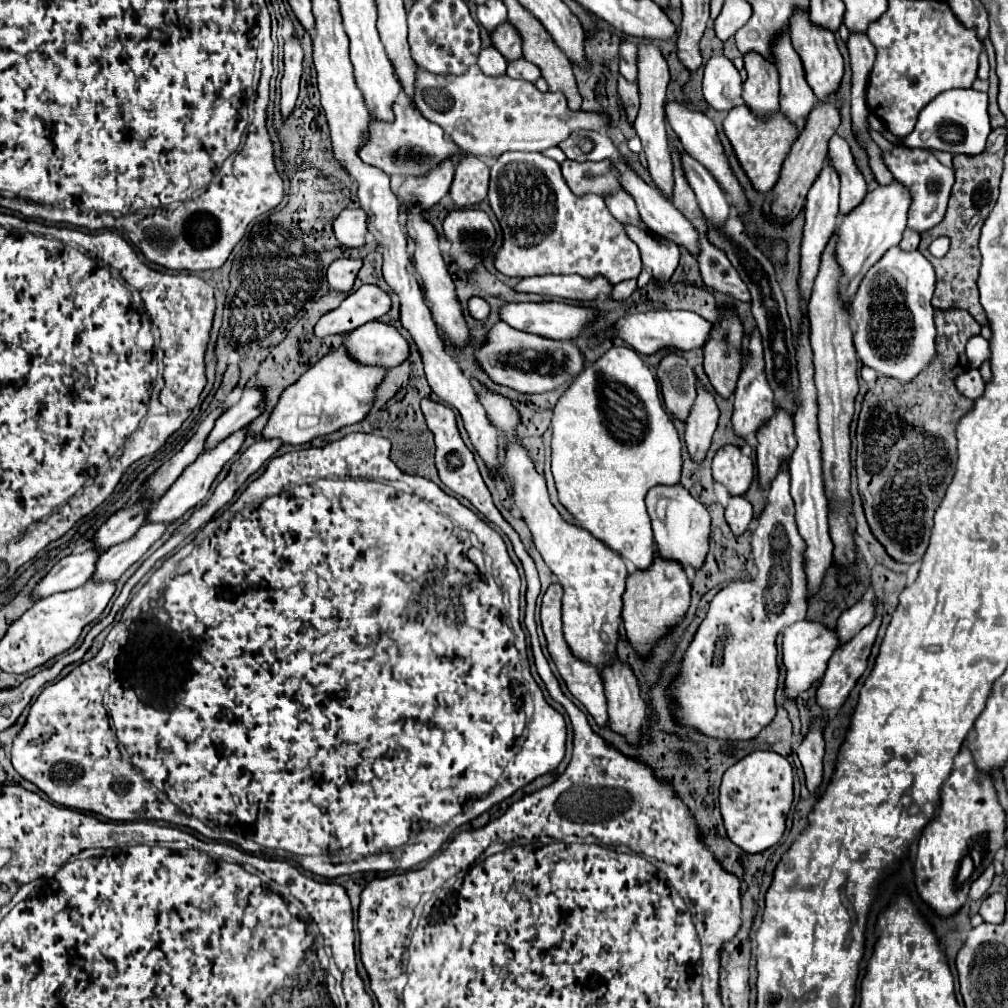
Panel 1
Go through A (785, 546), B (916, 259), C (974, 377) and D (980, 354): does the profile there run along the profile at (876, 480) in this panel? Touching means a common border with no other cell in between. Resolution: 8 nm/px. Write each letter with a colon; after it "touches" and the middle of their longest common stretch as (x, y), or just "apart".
A: apart
B: touches (927, 365)
C: touches (957, 387)
D: touches (965, 351)

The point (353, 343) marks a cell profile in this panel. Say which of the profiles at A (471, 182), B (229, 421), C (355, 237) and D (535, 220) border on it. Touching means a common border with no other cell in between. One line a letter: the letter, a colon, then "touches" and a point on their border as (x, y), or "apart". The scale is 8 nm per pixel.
A: apart
B: apart
C: apart
D: apart

